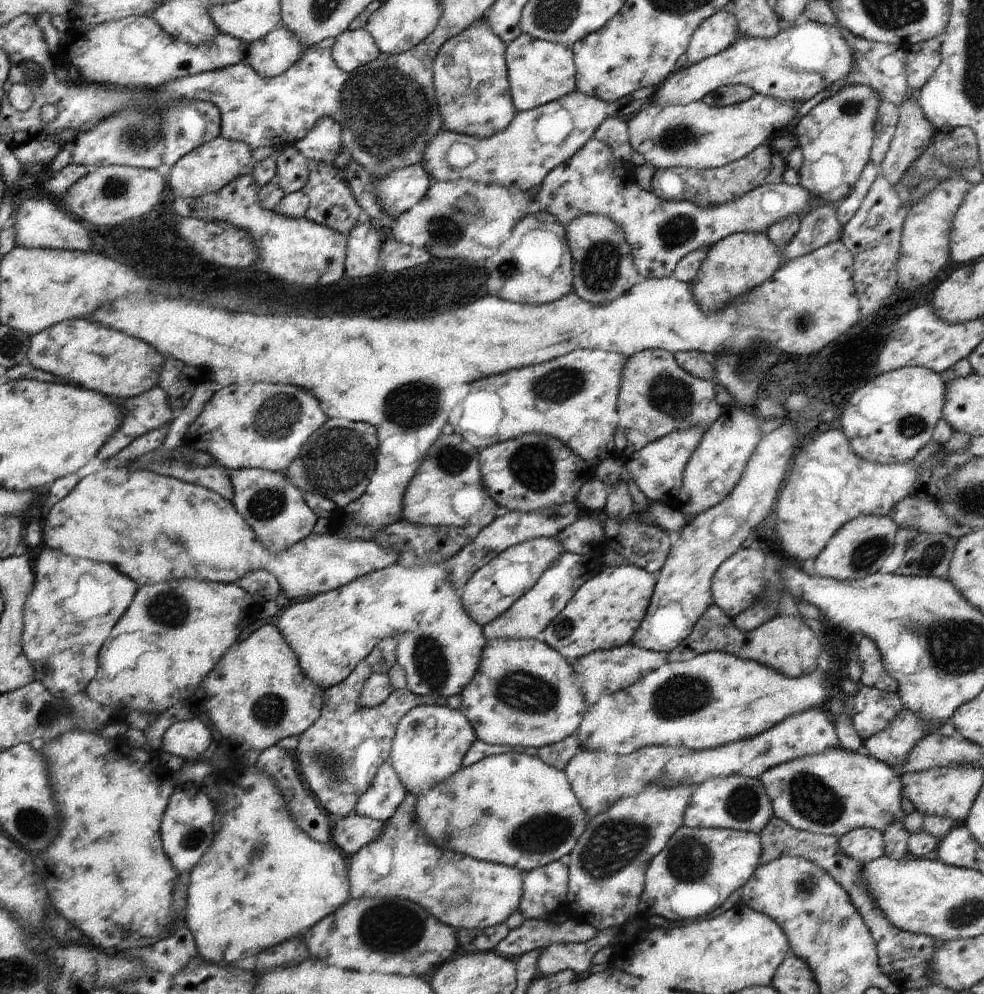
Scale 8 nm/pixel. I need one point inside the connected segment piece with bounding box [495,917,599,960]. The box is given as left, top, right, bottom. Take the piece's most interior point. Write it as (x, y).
(534, 934)

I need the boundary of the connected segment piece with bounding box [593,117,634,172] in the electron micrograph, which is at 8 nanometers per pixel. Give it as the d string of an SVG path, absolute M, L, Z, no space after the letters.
M615 117L606 118L594 134L594 139L605 141L614 153L616 158L622 160L624 169L627 172L632 171L634 165L631 160L631 154L634 149L630 146L630 136L627 124Z

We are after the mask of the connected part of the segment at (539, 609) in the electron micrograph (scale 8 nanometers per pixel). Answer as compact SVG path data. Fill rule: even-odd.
M600 551L586 555L561 553L551 566L540 576L537 584L530 588L521 598L518 598L511 608L508 608L499 618L483 626L483 636L492 639L536 639L552 620L562 613L572 596L590 578L596 577L604 568Z

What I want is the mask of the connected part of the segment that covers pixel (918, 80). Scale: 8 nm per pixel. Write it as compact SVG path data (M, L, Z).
M937 39L906 48L908 61L904 69L907 86L919 92L942 63L941 45Z

